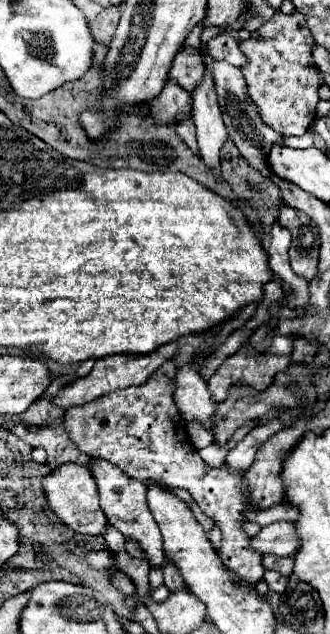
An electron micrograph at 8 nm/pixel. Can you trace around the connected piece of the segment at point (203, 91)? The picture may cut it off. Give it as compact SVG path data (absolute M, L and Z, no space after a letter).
M204 71L200 85L192 91L192 119L198 133L200 155L204 163L220 175L220 147L228 141L228 133L222 123L214 79L208 71Z

